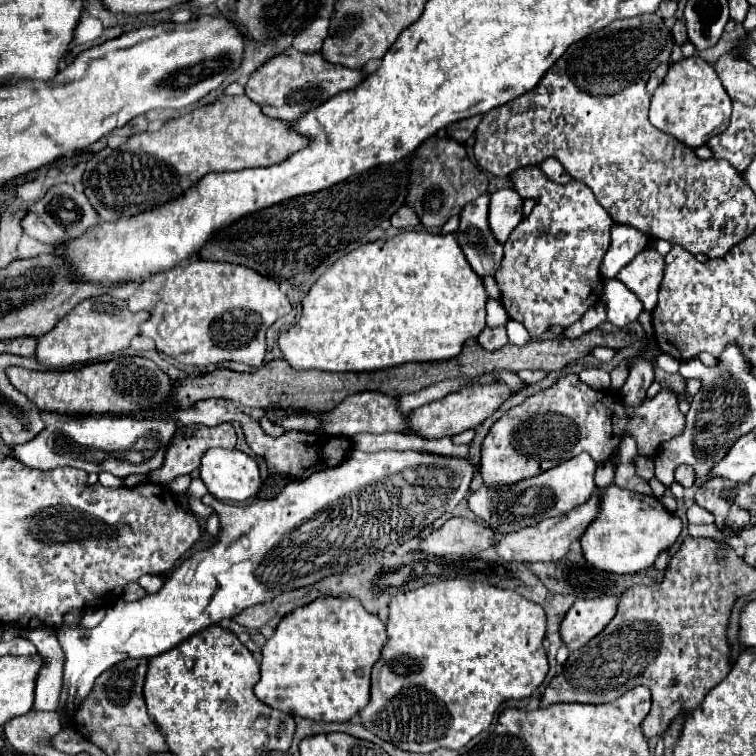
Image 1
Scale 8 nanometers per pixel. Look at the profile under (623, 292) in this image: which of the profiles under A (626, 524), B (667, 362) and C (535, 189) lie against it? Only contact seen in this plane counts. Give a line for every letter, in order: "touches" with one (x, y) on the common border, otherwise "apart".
A: apart
B: apart
C: touches (602, 289)

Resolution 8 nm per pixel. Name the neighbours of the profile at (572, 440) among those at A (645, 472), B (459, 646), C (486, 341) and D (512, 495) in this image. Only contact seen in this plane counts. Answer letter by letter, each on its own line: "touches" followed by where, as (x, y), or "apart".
A: touches (645, 457)
B: apart
C: apart
D: touches (552, 468)

